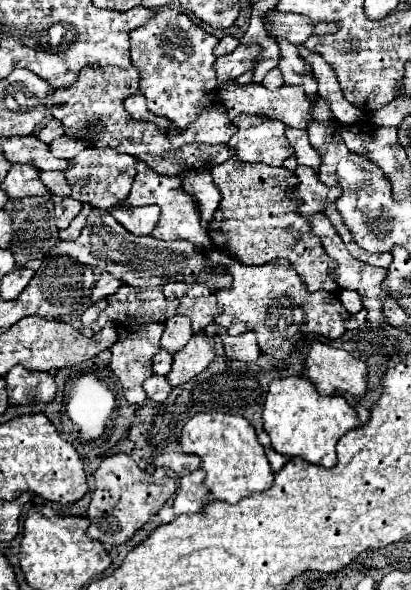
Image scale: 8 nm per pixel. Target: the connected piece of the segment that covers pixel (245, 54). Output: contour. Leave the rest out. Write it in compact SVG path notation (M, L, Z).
M241 44L241 46L237 46L235 52L217 58L217 62L215 62L217 86L221 88L229 80L235 80L241 74L245 74L247 70L251 70L257 52L259 52L259 46L243 46Z

